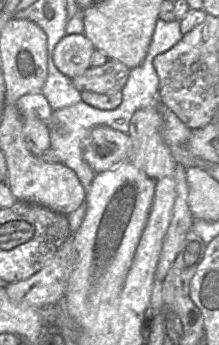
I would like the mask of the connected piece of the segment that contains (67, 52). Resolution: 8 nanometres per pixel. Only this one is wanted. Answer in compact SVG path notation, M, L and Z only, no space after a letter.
M66 34L55 46L54 64L59 71L72 79L91 67L94 51L94 45L85 34Z

